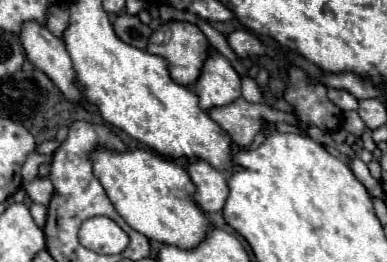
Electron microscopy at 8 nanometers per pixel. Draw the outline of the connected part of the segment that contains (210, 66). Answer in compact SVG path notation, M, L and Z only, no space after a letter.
M212 50L192 90L200 98L200 108L210 110L232 104L236 98L240 98L242 82L240 76L234 72L232 64L220 52Z

